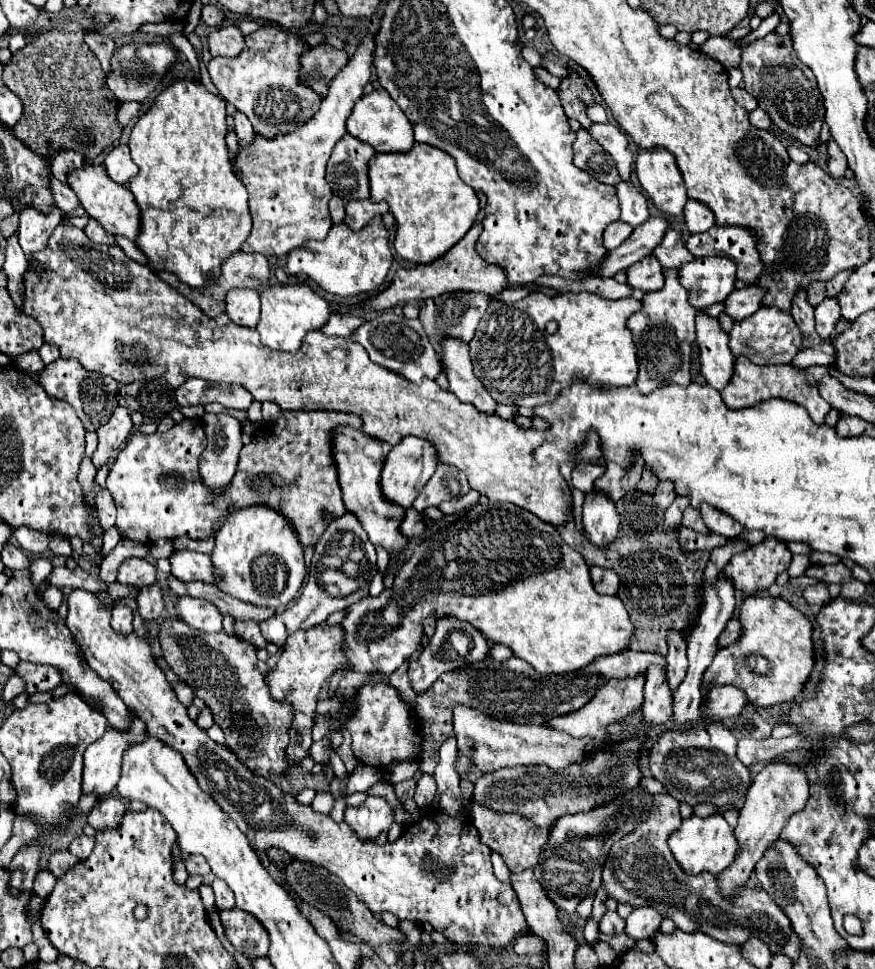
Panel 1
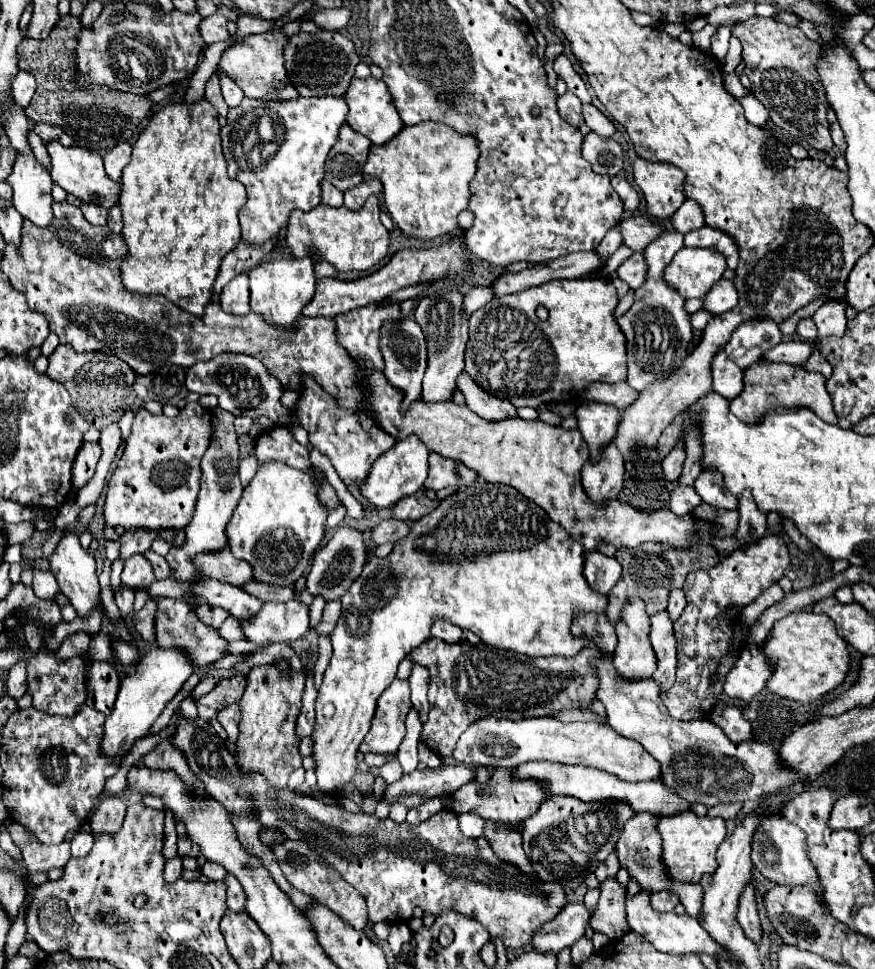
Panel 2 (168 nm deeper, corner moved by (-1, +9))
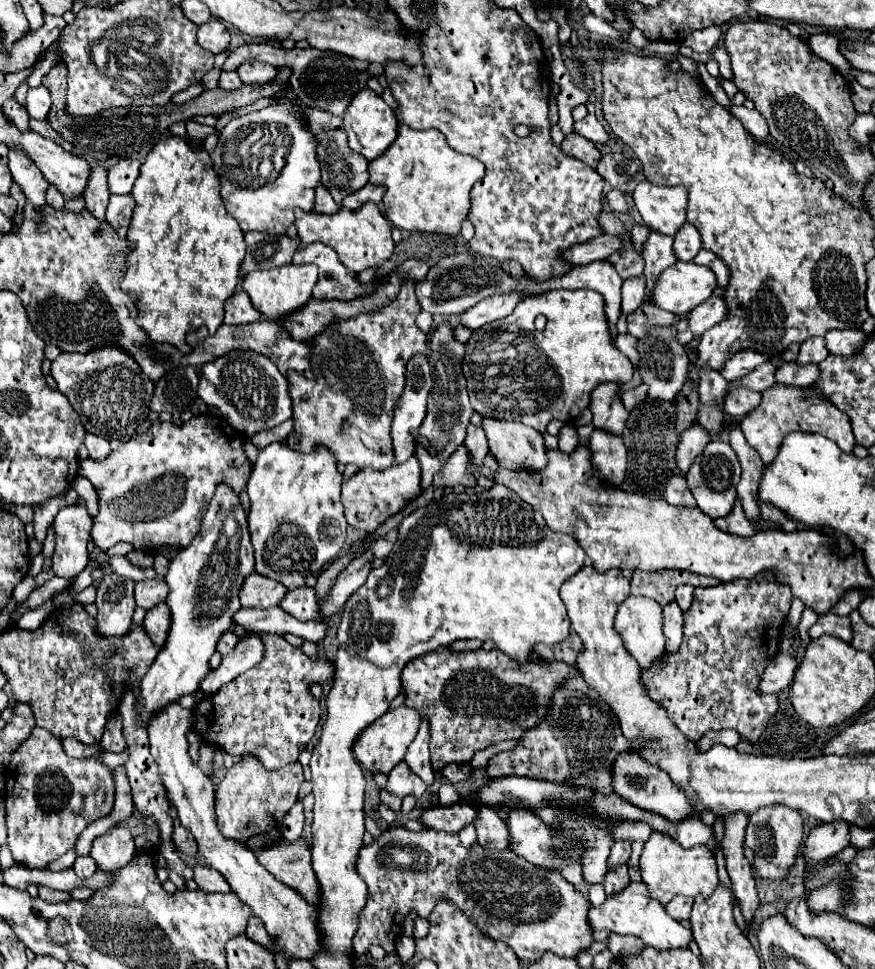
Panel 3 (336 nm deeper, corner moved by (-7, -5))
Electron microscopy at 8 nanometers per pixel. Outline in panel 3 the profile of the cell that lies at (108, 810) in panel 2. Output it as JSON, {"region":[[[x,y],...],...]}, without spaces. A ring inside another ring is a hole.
{"region":[[[112,827],[98,839],[94,839],[90,857],[102,871],[118,871],[126,867],[136,853],[134,837],[126,827]]]}

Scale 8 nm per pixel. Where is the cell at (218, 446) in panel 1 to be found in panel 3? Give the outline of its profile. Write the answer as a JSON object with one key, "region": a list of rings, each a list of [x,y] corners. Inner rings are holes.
{"region":[[[220,485],[202,519],[198,537],[170,559],[170,569],[164,581],[170,587],[166,605],[170,609],[170,629],[164,647],[150,665],[148,673],[140,681],[142,701],[136,709],[142,721],[148,725],[152,715],[182,695],[196,693],[200,681],[210,671],[208,659],[216,651],[216,643],[224,631],[230,631],[234,613],[242,607],[238,593],[244,579],[254,571],[254,555],[250,545],[250,533],[246,513],[238,495]]]}

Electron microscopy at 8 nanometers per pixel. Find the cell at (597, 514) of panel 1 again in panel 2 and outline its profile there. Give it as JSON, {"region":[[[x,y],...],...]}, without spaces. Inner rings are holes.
{"region":[[[610,443],[602,451],[602,459],[598,463],[586,463],[582,467],[582,485],[586,495],[596,505],[606,505],[614,501],[622,489],[624,481],[624,461],[614,443]]]}

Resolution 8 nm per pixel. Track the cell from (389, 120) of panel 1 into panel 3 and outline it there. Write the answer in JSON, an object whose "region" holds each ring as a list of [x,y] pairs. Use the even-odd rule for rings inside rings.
{"region":[[[364,87],[360,89],[354,97],[352,97],[352,103],[348,107],[348,111],[342,115],[344,119],[344,129],[346,129],[346,135],[348,135],[348,145],[354,153],[360,153],[362,157],[366,157],[368,161],[376,159],[378,155],[382,155],[390,145],[392,141],[396,139],[398,135],[398,121],[396,121],[396,115],[392,111],[392,107],[388,107],[384,103],[382,97],[378,97],[372,89]]]}

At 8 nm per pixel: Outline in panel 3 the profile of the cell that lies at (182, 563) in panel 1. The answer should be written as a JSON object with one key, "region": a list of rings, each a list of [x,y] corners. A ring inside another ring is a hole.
{"region":[[[252,573],[246,577],[244,587],[240,591],[240,601],[244,607],[276,607],[286,595],[286,587],[264,577]]]}

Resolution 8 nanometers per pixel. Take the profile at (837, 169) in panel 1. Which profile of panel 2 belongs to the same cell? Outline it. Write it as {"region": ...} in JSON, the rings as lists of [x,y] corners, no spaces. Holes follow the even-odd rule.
{"region":[[[836,121],[830,125],[830,137],[832,137],[832,143],[838,147],[838,151],[844,153],[846,151],[846,141],[844,141],[844,133],[842,133],[842,129]]]}

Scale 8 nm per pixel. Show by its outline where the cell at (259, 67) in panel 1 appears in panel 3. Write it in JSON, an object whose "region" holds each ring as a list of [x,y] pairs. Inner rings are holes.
{"region":[[[260,61],[242,63],[236,71],[238,71],[242,83],[246,83],[246,85],[264,85],[276,77],[276,69],[270,63],[260,63]]]}

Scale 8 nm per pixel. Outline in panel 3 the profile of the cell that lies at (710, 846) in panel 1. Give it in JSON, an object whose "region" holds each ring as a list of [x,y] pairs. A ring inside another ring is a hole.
{"region":[[[654,831],[650,839],[644,845],[644,851],[640,855],[640,875],[644,883],[648,885],[650,897],[666,905],[674,895],[688,895],[688,897],[708,897],[718,885],[718,875],[716,875],[716,859],[714,853],[708,847],[692,847],[692,849],[682,849],[678,847],[670,835]]]}

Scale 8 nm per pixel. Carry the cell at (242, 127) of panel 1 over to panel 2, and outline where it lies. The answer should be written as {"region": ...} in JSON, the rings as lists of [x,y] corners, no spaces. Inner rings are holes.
{"region":[[[218,69],[218,75],[220,75],[220,85],[222,85],[222,97],[228,103],[228,107],[240,105],[240,101],[244,99],[242,89],[234,81],[230,81],[230,77],[226,77],[220,69]]]}

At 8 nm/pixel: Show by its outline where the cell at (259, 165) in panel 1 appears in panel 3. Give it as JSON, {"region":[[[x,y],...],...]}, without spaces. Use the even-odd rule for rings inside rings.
{"region":[[[286,99],[280,107],[266,107],[244,117],[236,117],[220,131],[218,143],[212,151],[212,169],[220,179],[220,195],[226,211],[238,221],[242,231],[268,231],[272,235],[284,235],[286,229],[294,223],[296,207],[304,211],[314,209],[314,189],[320,183],[320,163],[316,159],[316,143],[298,111],[300,109],[290,99]],[[262,163],[264,169],[260,173],[266,175],[260,175],[258,179],[258,167]]]}

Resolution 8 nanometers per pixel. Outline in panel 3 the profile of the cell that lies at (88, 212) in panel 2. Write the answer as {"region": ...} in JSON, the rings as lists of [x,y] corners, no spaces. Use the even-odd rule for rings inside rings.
{"region":[[[92,167],[92,179],[88,179],[88,187],[84,191],[86,207],[96,219],[104,219],[108,207],[108,171],[104,167]]]}

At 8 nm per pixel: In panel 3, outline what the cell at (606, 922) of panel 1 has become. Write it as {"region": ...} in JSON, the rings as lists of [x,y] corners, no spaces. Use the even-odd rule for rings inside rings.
{"region":[[[620,865],[620,867],[616,867],[614,871],[608,871],[608,873],[604,875],[606,895],[612,895],[612,893],[622,891],[628,883],[630,883],[630,877],[628,877],[628,867],[626,867],[626,865]]]}

